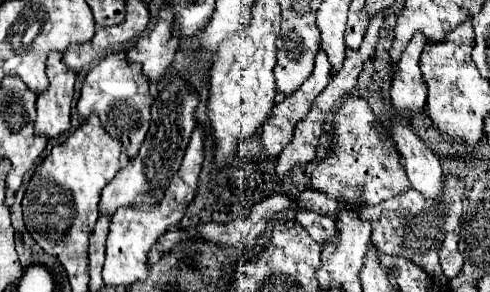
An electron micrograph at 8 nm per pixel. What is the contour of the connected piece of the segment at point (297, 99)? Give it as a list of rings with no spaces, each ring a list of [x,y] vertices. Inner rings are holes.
[[[318,50],[314,58],[314,70],[310,78],[290,96],[286,96],[280,104],[274,106],[270,118],[262,128],[262,146],[270,156],[280,154],[280,150],[292,140],[292,132],[296,122],[300,122],[308,112],[314,98],[326,88],[330,80],[330,62],[324,50]]]

